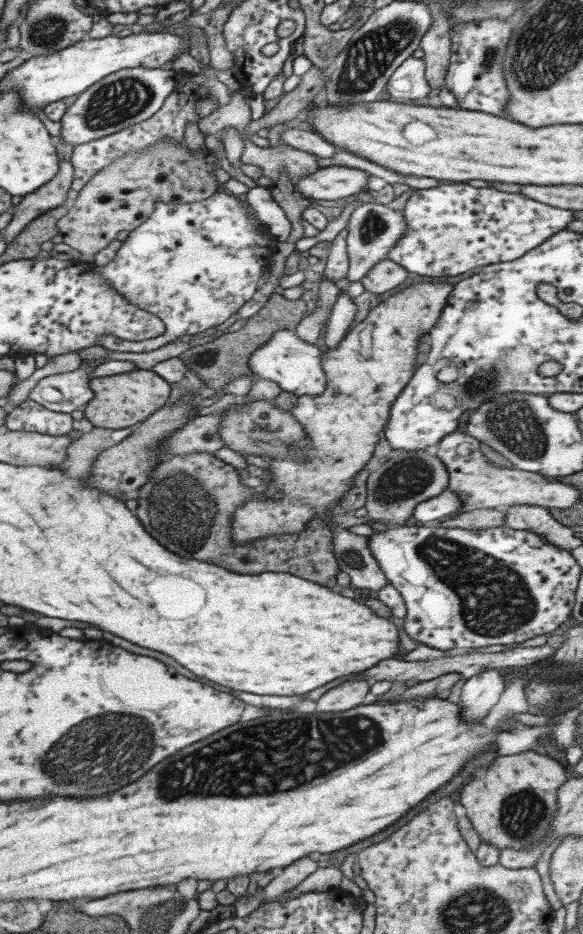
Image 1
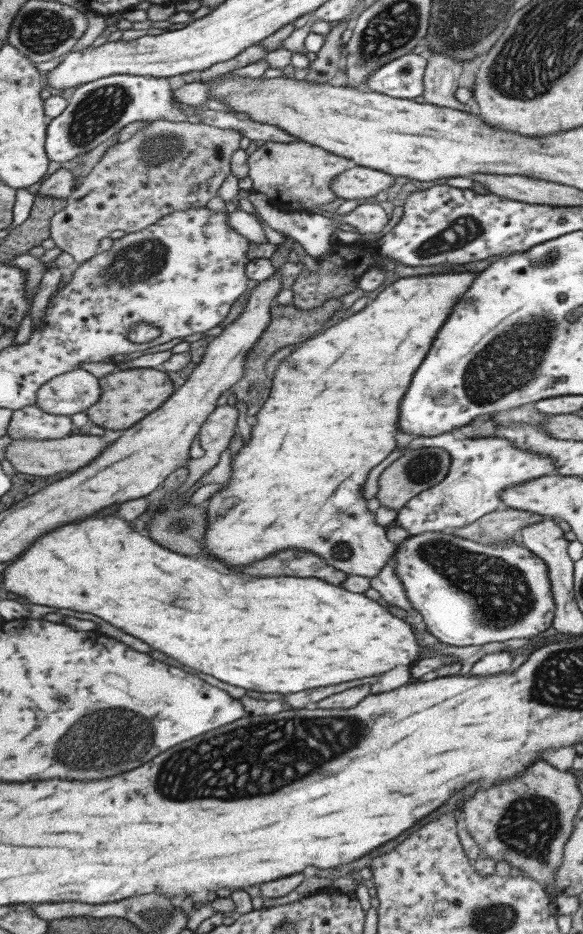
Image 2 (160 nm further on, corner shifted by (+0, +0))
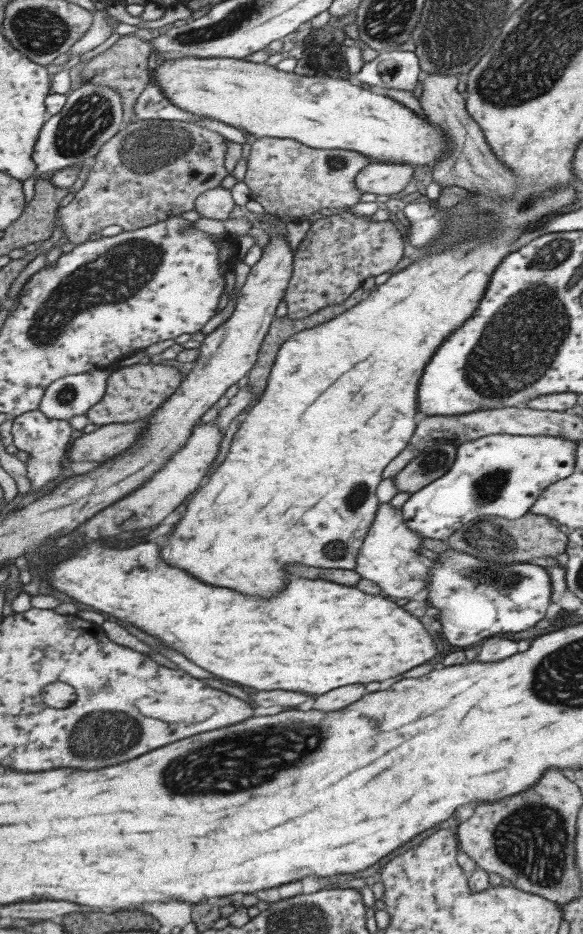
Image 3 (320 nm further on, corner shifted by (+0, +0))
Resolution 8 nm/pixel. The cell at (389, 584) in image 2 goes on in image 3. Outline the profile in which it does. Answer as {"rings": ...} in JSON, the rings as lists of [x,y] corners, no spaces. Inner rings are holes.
{"rings":[[[379,503],[373,520],[363,537],[355,559],[354,571],[360,578],[370,580],[381,588],[386,598],[406,598],[408,601],[415,593],[426,586],[430,568],[425,560],[427,553],[421,546],[423,537],[407,528],[402,519],[402,510],[388,503]]]}

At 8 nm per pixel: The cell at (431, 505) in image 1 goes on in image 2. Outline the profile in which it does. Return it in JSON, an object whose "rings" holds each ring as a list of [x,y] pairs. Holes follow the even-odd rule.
{"rings":[[[447,432],[437,436],[416,436],[400,447],[402,451],[436,447],[446,450],[450,456],[450,466],[443,480],[411,497],[396,512],[396,524],[404,528],[409,535],[429,530],[446,532],[451,528],[461,528],[488,512],[505,508],[500,494],[508,486],[539,478],[544,474],[556,473],[553,462],[547,455],[522,451],[509,439],[501,437],[459,439]]]}

